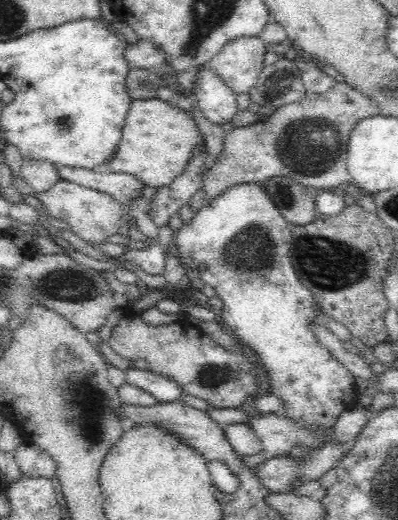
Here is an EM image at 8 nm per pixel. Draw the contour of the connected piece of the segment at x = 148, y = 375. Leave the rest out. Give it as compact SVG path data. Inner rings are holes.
M131 364L122 371L125 375L125 383L146 390L158 401L179 401L178 398L183 394L179 385L174 380L160 374L155 374L147 369L142 370Z

